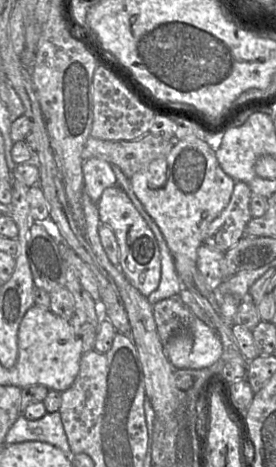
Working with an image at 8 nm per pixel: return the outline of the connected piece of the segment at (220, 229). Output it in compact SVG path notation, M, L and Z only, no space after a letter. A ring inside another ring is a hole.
M236 181L228 205L206 228L203 245L225 252L236 244L252 219L249 209L252 196L248 184Z

